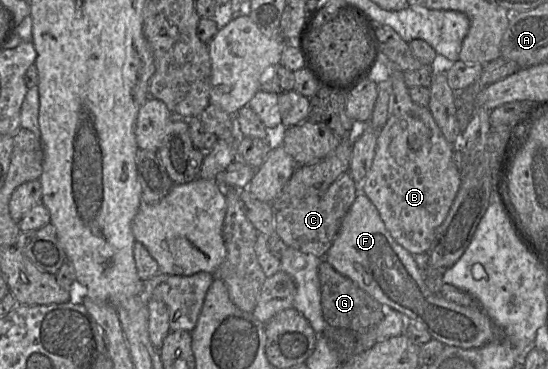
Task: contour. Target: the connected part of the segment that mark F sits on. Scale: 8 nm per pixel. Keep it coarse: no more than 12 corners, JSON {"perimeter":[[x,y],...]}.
{"perimeter":[[362,192],[322,260],[444,345],[503,337],[428,287]]}

